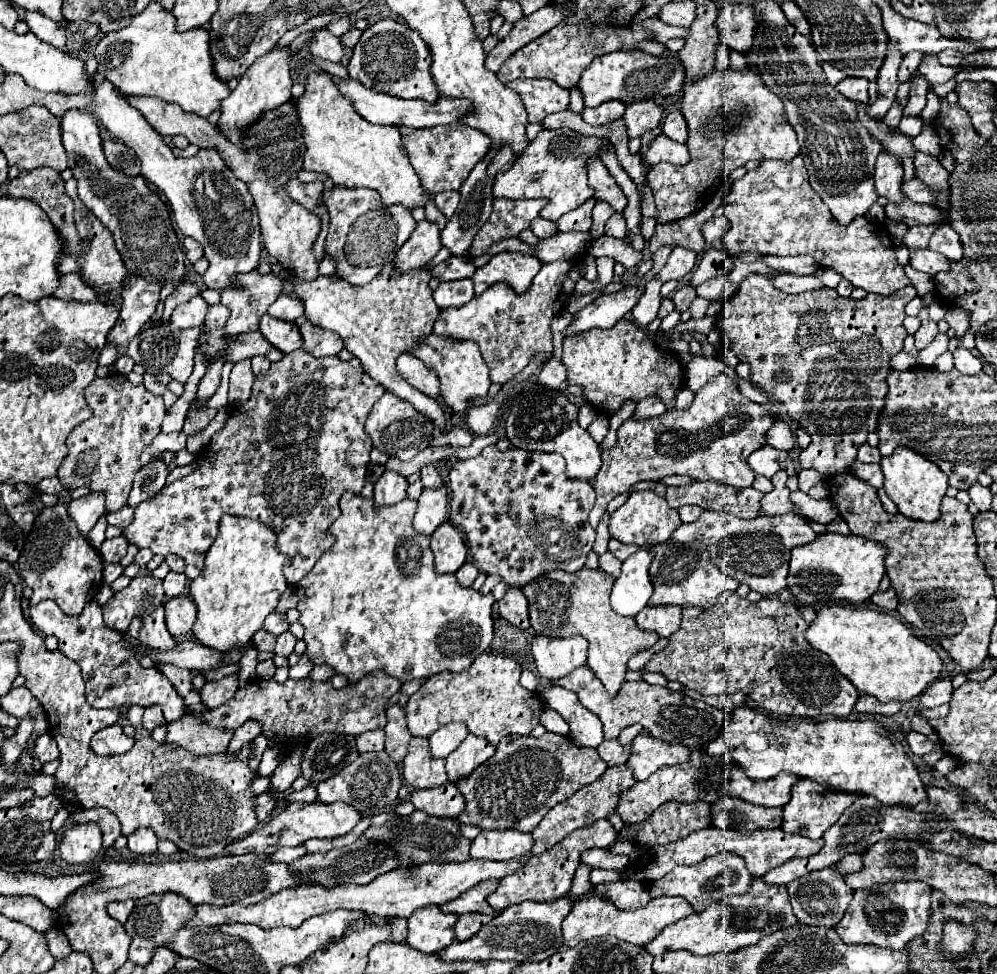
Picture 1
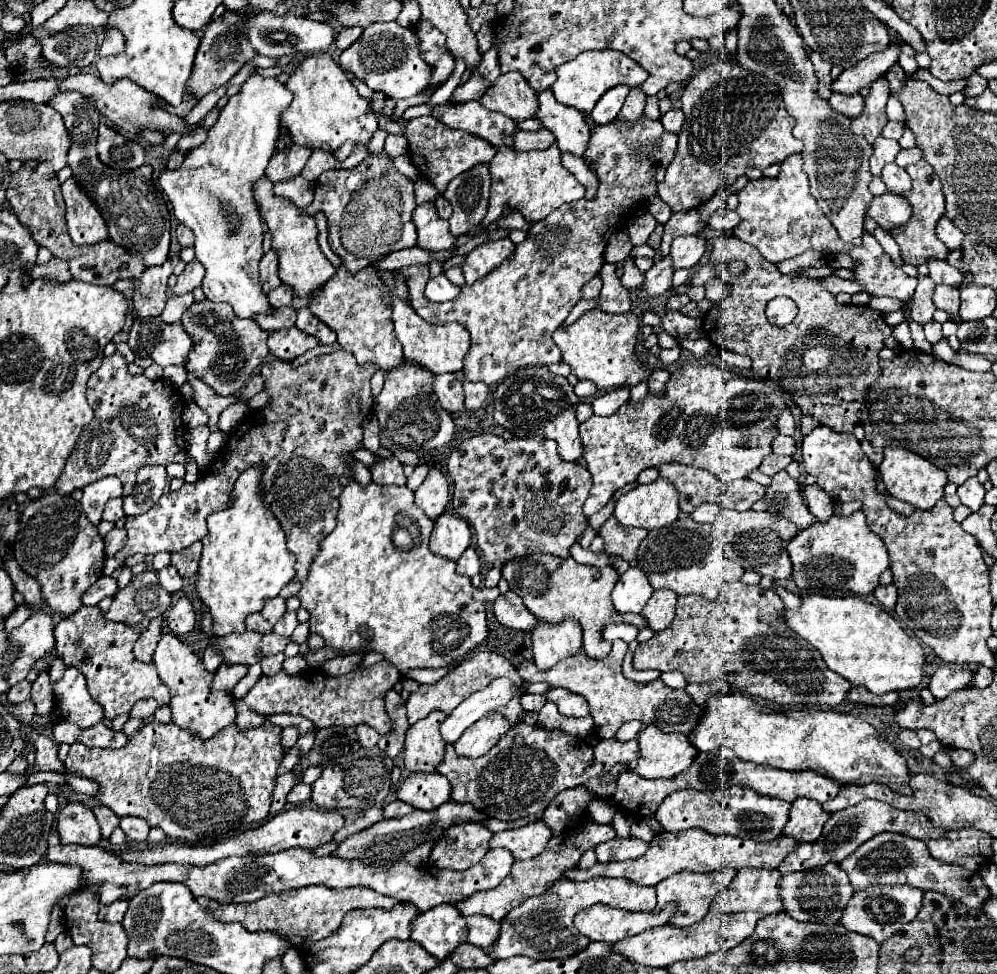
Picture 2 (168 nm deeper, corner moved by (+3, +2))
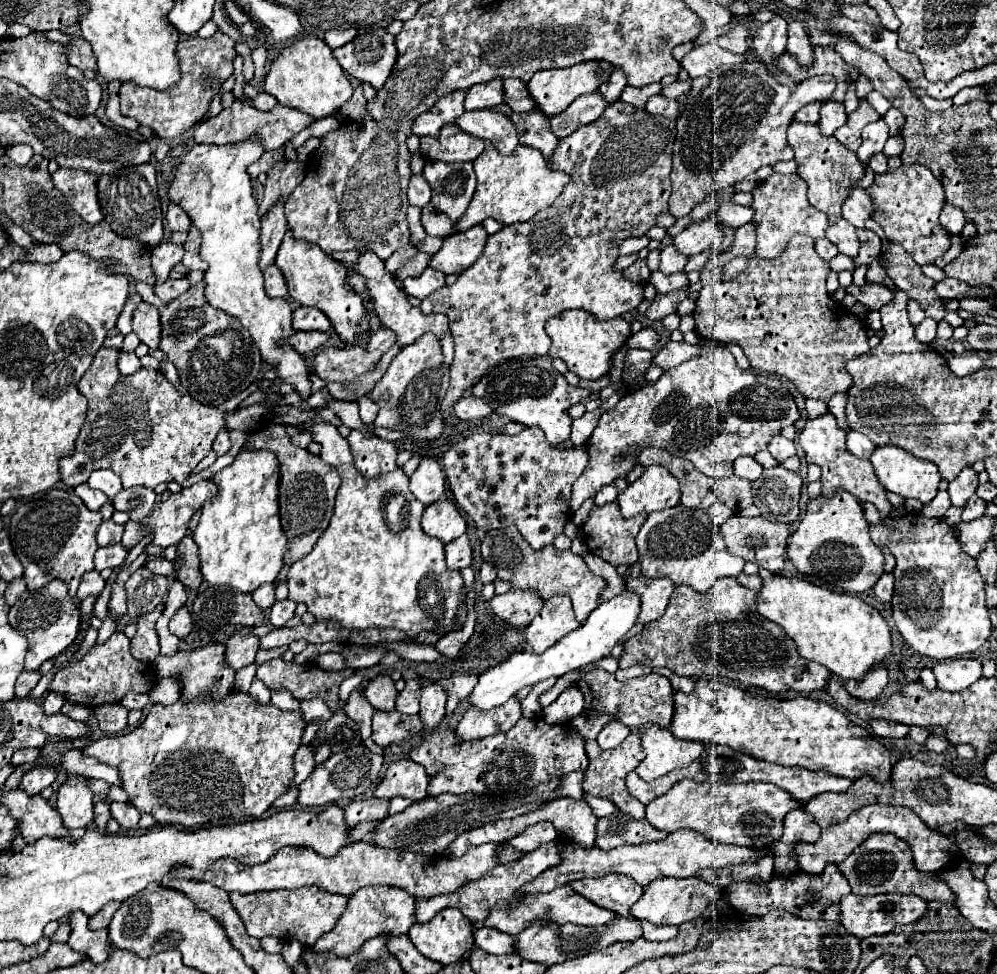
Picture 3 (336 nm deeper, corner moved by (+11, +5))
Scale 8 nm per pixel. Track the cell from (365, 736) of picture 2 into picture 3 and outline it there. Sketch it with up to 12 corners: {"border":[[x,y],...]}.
{"border":[[351,693],[345,713],[359,725],[361,739],[371,737],[373,707],[359,693]]}

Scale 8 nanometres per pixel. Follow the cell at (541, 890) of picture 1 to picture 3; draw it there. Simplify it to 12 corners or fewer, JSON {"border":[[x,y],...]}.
{"border":[[549,841],[515,865],[499,865],[449,895],[415,901],[417,923],[457,907],[479,923],[499,901],[521,901],[519,889],[557,865]]}

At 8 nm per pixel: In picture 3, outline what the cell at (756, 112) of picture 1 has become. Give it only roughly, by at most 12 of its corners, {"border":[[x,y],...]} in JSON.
{"border":[[759,61],[693,79],[677,117],[669,213],[763,165],[835,77],[791,91]]}

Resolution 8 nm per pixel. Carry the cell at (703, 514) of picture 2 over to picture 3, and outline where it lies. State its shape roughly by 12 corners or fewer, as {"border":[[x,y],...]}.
{"border":[[713,503],[707,513],[715,525],[723,525],[731,517],[731,509]]}

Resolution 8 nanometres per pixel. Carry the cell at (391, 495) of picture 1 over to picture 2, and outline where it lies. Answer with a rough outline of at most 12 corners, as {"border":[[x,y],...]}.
{"border":[[381,458],[371,468],[377,484],[403,486],[407,476],[395,458]]}

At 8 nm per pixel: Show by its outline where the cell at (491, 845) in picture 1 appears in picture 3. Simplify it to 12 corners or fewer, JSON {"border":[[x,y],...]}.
{"border":[[535,823],[507,845],[531,853],[557,839],[551,823]]}

